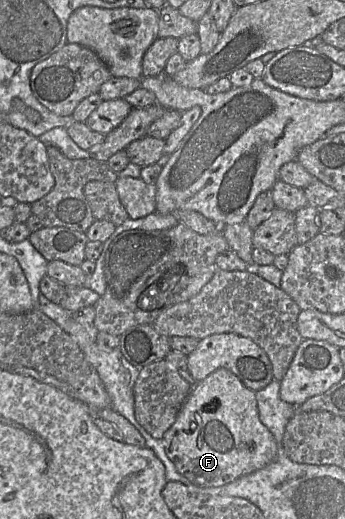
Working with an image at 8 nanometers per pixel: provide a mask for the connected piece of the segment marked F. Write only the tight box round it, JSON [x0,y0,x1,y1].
[162,368,279,487]

